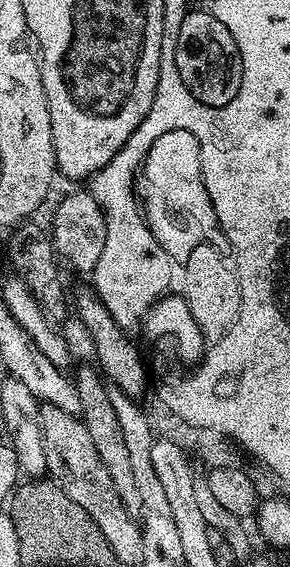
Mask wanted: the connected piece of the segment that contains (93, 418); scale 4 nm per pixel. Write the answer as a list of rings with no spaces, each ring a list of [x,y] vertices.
[[[94,365],[82,367],[78,372],[73,372],[72,378],[76,385],[76,393],[80,393],[81,421],[88,429],[88,434],[92,436],[92,445],[96,445],[96,453],[100,453],[100,461],[104,461],[104,469],[108,469],[108,477],[112,477],[112,485],[116,485],[116,494],[119,495],[120,501],[124,501],[124,509],[128,509],[130,515],[141,516],[140,488],[136,485],[132,457],[124,442],[124,433],[120,431],[120,421],[116,419],[112,401],[108,401],[107,380],[103,372]]]

